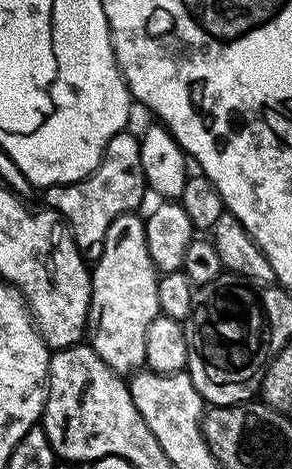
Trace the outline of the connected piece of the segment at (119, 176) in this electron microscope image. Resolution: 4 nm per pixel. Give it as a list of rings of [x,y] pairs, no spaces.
[[[130,130],[118,131],[103,151],[103,159],[93,174],[75,183],[60,183],[57,187],[46,188],[46,206],[57,212],[59,218],[71,230],[73,241],[84,260],[94,261],[101,257],[105,245],[105,233],[117,217],[134,212],[148,190],[141,169],[140,136],[130,135]]]

